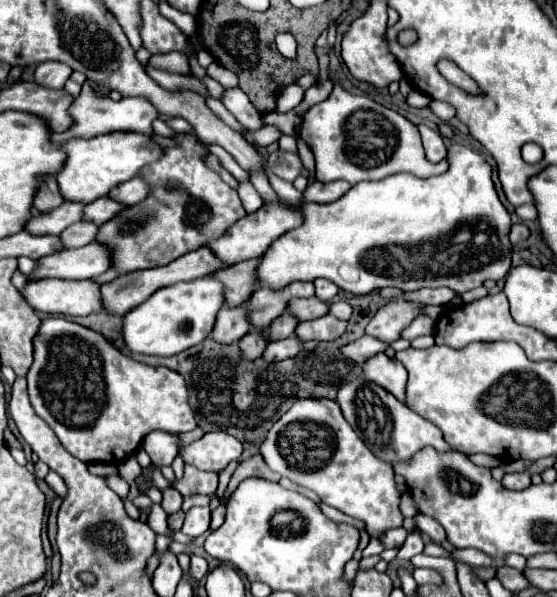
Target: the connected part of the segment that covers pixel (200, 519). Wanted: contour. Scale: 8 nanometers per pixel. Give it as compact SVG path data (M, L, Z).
M191 507L185 513L181 533L189 537L199 537L209 529L209 507Z

